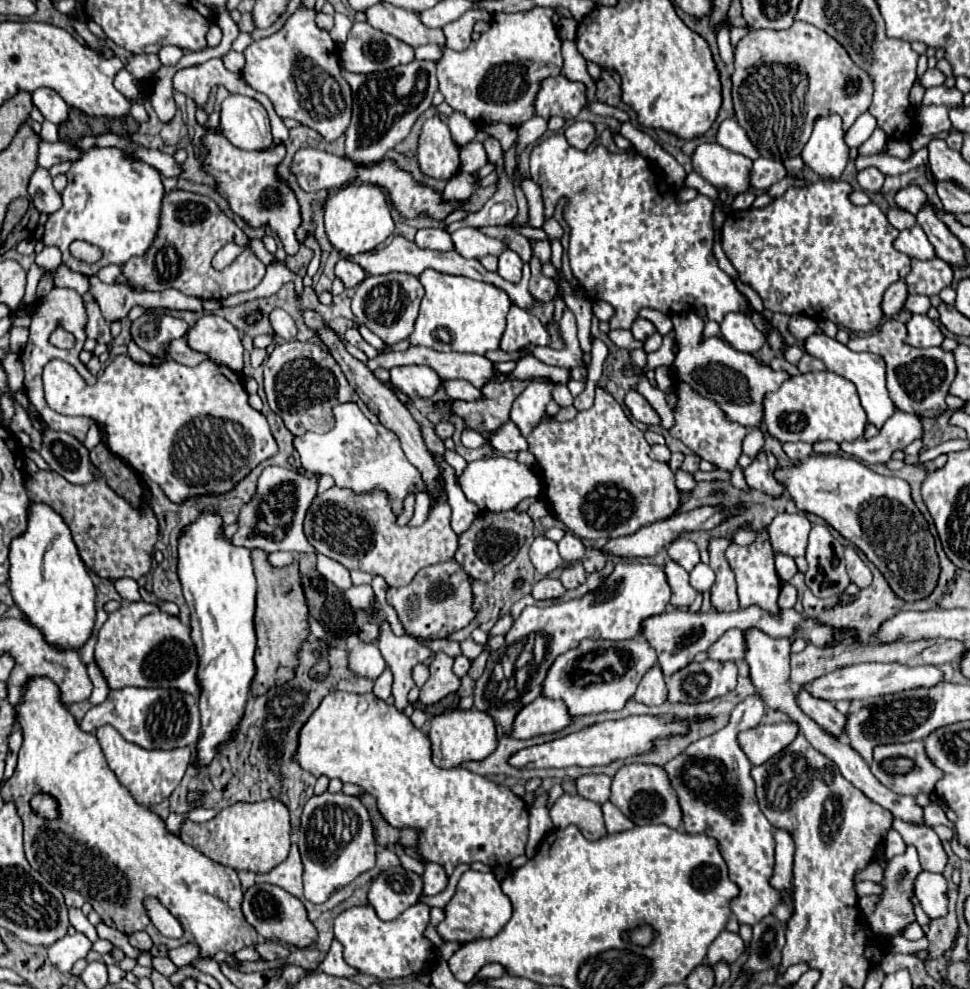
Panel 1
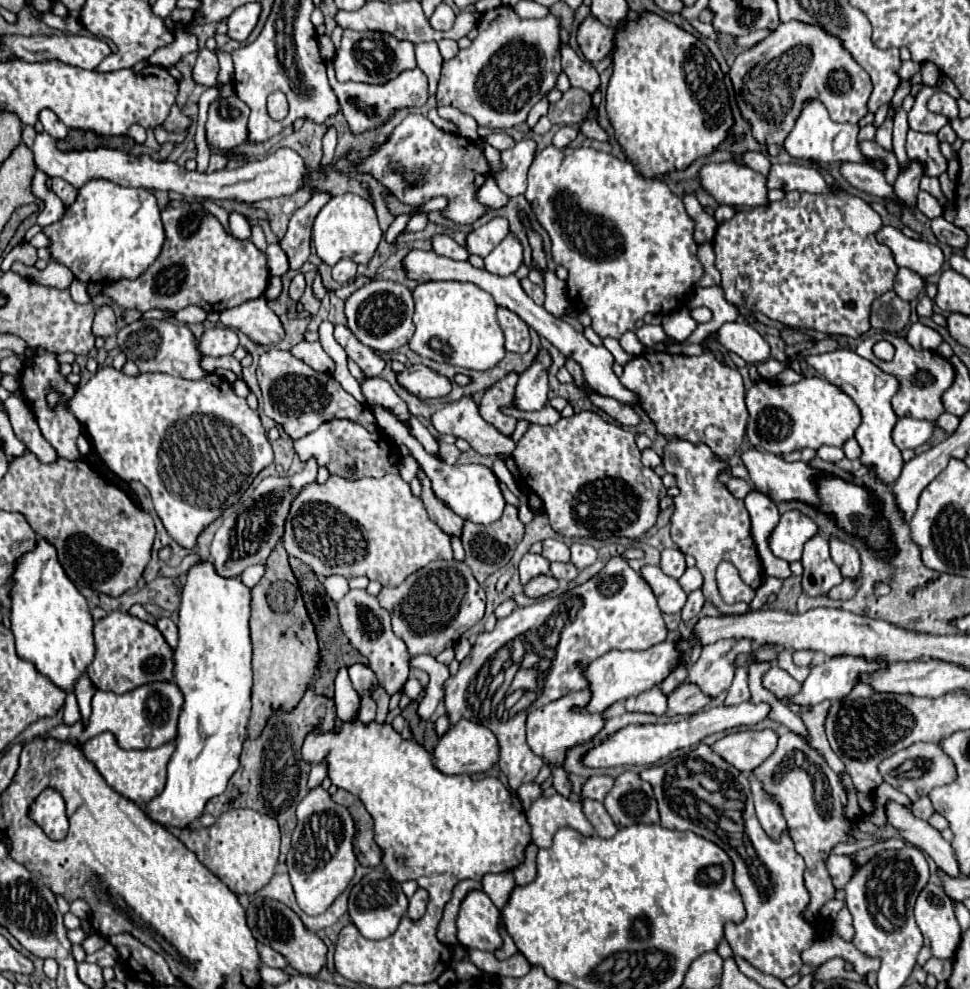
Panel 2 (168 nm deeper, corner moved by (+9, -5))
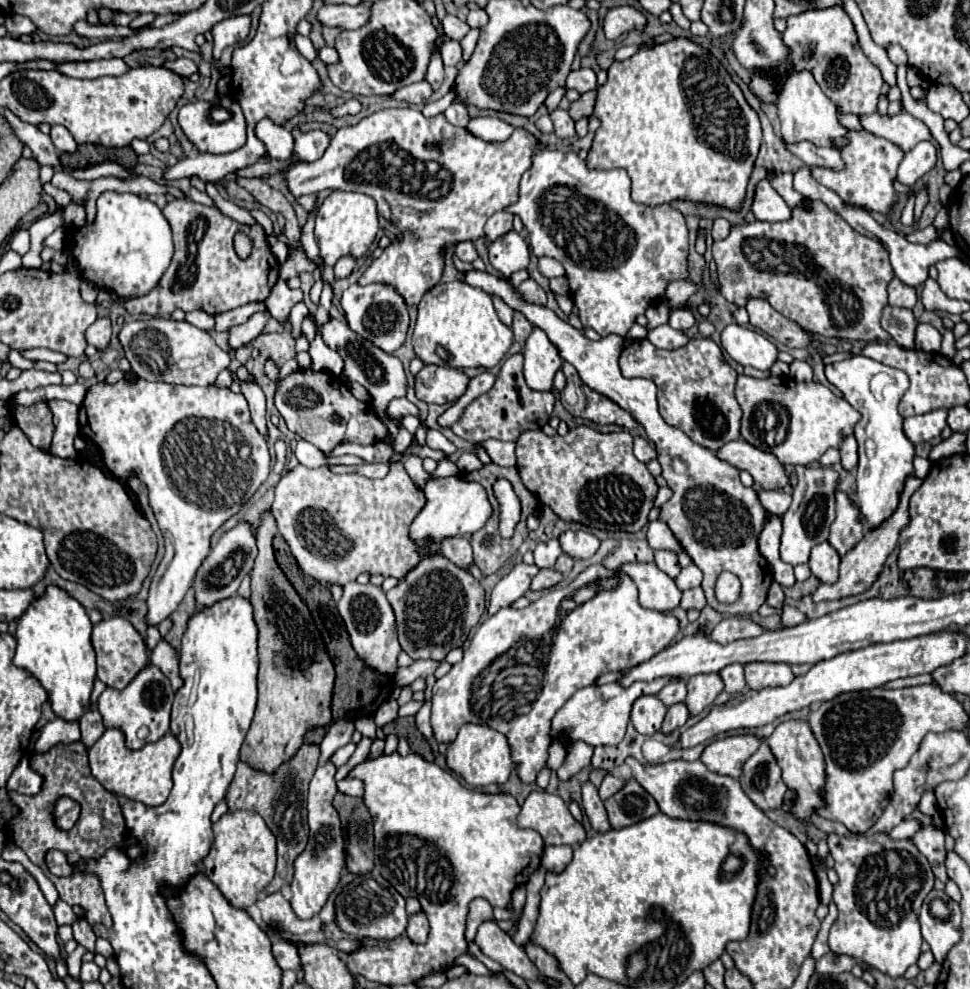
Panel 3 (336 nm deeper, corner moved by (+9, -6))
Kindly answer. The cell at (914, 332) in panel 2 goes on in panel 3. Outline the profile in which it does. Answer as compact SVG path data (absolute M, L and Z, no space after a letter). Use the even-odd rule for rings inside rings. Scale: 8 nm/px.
M918 324L916 330L916 348L924 352L940 352L942 334L930 324Z

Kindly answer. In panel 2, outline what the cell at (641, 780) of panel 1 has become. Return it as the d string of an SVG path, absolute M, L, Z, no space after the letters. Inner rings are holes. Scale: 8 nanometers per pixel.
M632 771L616 777L614 787L604 799L604 807L618 827L660 823L652 785Z

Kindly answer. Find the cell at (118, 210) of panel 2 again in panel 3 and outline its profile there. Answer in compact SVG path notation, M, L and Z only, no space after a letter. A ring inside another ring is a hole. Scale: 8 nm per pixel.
M104 192L98 198L98 216L94 224L86 224L80 230L68 228L68 248L72 250L80 274L84 280L94 282L98 288L112 290L118 298L130 300L138 296L146 296L162 278L162 274L168 270L172 254L174 254L174 244L172 244L172 232L168 220L162 216L162 210L136 194L116 194L116 192Z

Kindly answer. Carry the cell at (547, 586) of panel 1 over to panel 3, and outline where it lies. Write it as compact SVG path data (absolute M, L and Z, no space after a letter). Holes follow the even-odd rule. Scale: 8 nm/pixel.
M544 568L544 570L540 570L538 574L536 574L536 578L532 580L532 590L542 590L542 588L552 588L552 586L556 586L556 584L560 584L562 582L562 574L558 572L558 570L554 570L554 568Z

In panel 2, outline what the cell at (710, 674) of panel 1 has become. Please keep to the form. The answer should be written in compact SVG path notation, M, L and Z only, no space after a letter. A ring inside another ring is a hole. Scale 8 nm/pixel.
M684 681L682 685L678 685L670 695L668 695L668 717L674 715L694 715L700 709L704 709L708 703L712 701L712 697L704 695L700 691L698 685Z

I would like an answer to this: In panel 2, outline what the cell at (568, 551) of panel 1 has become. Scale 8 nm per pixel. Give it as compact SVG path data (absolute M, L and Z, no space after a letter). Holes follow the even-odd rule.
M546 539L542 555L548 561L570 561L570 549L562 539Z

